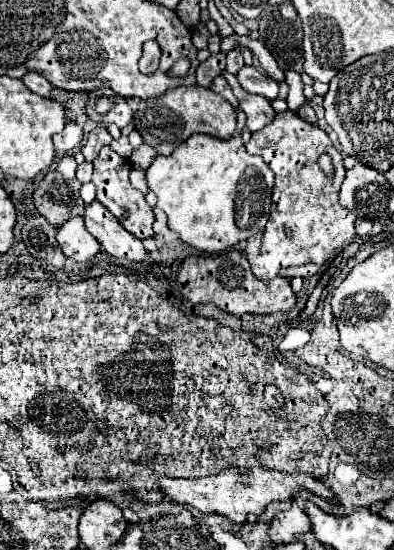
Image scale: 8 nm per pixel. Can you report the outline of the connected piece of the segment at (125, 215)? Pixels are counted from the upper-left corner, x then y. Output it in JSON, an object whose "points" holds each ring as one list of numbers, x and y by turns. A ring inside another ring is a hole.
{"points":[[104,147,98,157,94,159,94,175,92,175,92,183,96,185,96,197,98,201,122,223,124,229,128,229,130,233,134,233,140,239,152,237,152,223,154,223,154,213,152,207,146,203,144,195,140,191,136,191,130,185,128,179,130,173,130,163,128,159,120,157,118,153,114,153,110,147]]}

